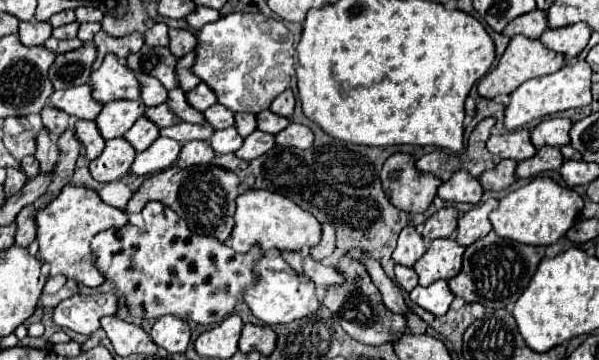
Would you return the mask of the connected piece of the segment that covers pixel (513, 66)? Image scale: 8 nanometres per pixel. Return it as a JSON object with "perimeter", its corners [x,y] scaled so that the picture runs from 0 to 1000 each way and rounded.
{"perimeter":[[[860,97],[853,103],[840,158],[833,164],[830,186],[820,192],[796,236],[796,258],[810,275],[826,275],[830,264],[840,258],[856,258],[870,231],[876,231],[880,219],[890,214],[903,214],[903,208],[917,208],[923,197],[933,197],[943,181],[943,164],[937,147],[927,147],[920,136],[913,136],[900,108],[880,108],[873,97]]]}

